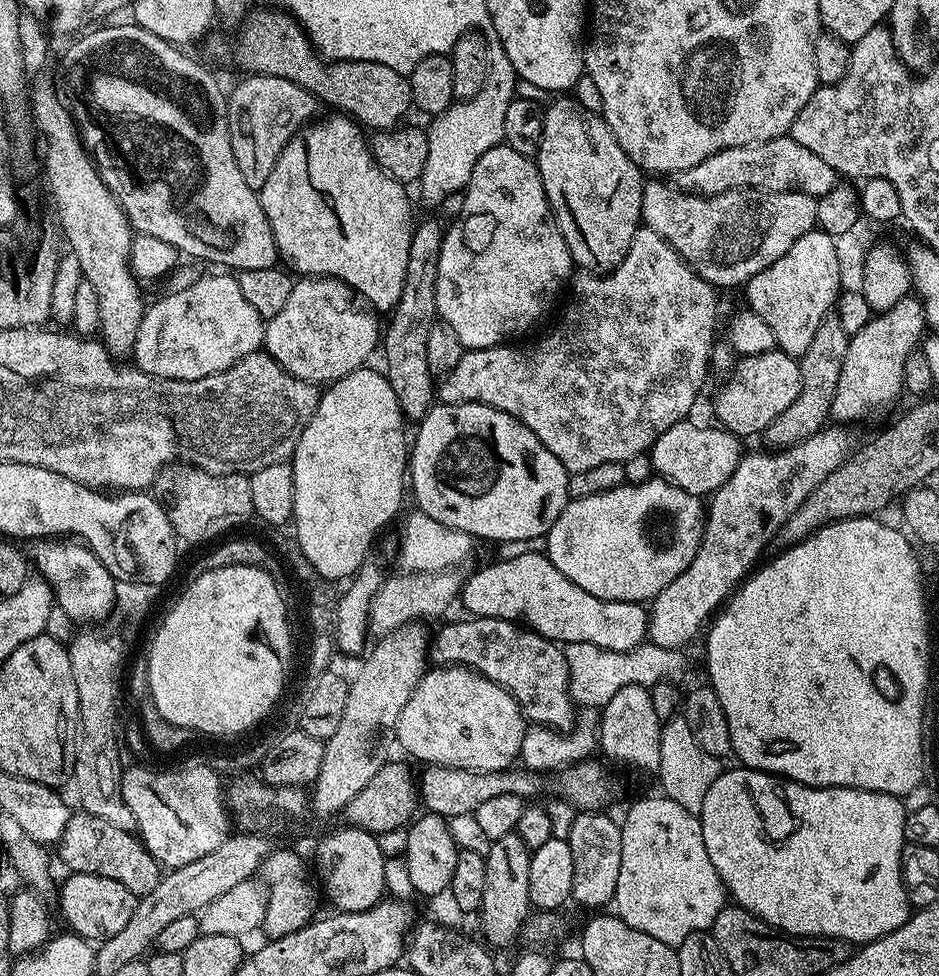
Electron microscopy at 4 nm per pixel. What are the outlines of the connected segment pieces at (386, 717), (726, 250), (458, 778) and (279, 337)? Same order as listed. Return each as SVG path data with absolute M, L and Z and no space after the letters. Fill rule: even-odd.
M420 622L404 624L398 630L377 639L375 641L377 644L373 643L367 649L363 659L359 661L361 662L360 669L357 670L356 677L351 677L348 686L346 710L342 713L342 723L338 725L338 730L334 730L332 737L324 741L322 770L318 770L318 778L310 788L311 811L316 811L320 816L332 816L338 811L341 813L347 809L348 803L363 790L366 782L370 782L370 778L374 778L374 774L378 774L380 767L389 759L388 747L393 747L396 723L402 714L402 706L410 702L410 694L414 694L430 660L430 632L424 628L427 627Z
M656 178L645 183L642 210L643 223L653 228L672 249L679 254L700 277L717 289L736 288L747 285L754 274L766 270L778 258L782 258L802 238L802 234L817 227L817 197L801 192L762 192L754 188L739 188L717 196L702 196L695 192L685 192L671 183L663 184Z
M427 765L418 778L418 796L421 805L431 815L441 816L444 819L457 817L463 814L474 814L487 799L497 795L514 794L525 800L533 799L540 786L535 773L527 770L504 769L502 771L472 772L461 768L448 768L440 765Z
M316 276L313 278L300 278L293 283L290 290L290 298L282 306L282 310L278 310L278 314L274 314L274 318L270 318L266 321L264 326L264 343L262 345L263 351L267 352L269 356L272 356L276 360L278 366L289 372L294 378L299 380L305 380L311 384L317 386L327 386L332 383L333 380L340 380L346 374L350 374L354 370L365 367L369 363L368 360L372 356L372 351L377 351L378 345L382 340L382 324L378 321L377 313L373 311L371 307L361 297L357 296L356 291L350 286L346 286L342 281L331 278L328 276Z

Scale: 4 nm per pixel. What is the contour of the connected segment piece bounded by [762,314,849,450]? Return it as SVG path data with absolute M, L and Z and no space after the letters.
M829 314L818 322L818 331L814 333L810 347L806 354L798 357L800 373L802 374L802 390L774 422L762 433L767 447L772 450L783 450L810 438L829 423L832 414L834 394L838 390L838 378L842 374L842 362L846 358L846 346L848 345L846 330L842 330L842 322L834 314Z

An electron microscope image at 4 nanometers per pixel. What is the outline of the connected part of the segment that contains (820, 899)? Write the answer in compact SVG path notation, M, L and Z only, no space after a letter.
M743 766L735 767L729 772L728 769L721 771L720 775L714 778L699 812L706 851L735 907L744 908L770 926L781 928L791 936L829 936L847 940L852 946L863 946L872 940L882 938L898 930L898 926L908 921L910 905L900 873L900 855L906 843L904 838L906 807L904 808L905 801L901 797L881 792L867 792L861 788L807 788L805 784L796 784L793 780L785 780L783 776L773 776L771 772L758 772L755 768Z

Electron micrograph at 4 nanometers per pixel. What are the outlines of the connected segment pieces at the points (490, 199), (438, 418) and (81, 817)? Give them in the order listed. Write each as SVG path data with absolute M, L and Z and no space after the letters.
M501 142L496 145L496 147L486 150L486 154L482 154L482 158L478 158L478 162L474 166L474 174L470 174L470 182L467 188L463 189L462 197L464 196L464 205L460 208L460 217L453 222L452 225L447 225L444 241L442 242L442 254L438 258L438 282L436 283L436 315L446 326L450 326L450 330L454 330L454 334L458 334L458 342L462 342L462 346L466 350L471 350L473 348L494 348L503 345L505 342L512 342L515 336L520 336L523 332L528 332L552 307L556 304L556 299L560 296L560 291L565 291L566 285L573 279L574 276L574 265L572 262L572 255L570 250L566 246L566 238L562 238L560 233L560 227L556 225L556 217L552 215L552 207L548 204L548 199L546 198L546 190L542 186L542 178L540 177L540 169L536 166L536 161L533 157L523 156L518 154L518 150L509 148L507 144Z
M433 403L432 409L425 414L423 420L419 421L416 432L416 441L413 439L410 444L410 459L406 465L407 475L410 477L410 496L416 499L415 507L421 512L430 514L434 522L442 522L442 526L450 526L454 530L462 530L470 534L477 541L480 540L501 540L507 542L510 540L529 540L539 536L547 537L550 526L562 514L562 510L568 505L570 499L568 495L569 472L564 469L562 462L542 446L542 442L534 433L528 429L518 418L498 410L494 406L485 404L442 404Z
M80 810L77 813L77 816L76 813L69 815L68 825L58 845L60 860L68 867L67 871L110 878L126 886L126 890L138 898L150 894L150 890L158 886L162 866L145 850L139 835L118 830L118 826L103 818L94 818L94 814L89 812Z

